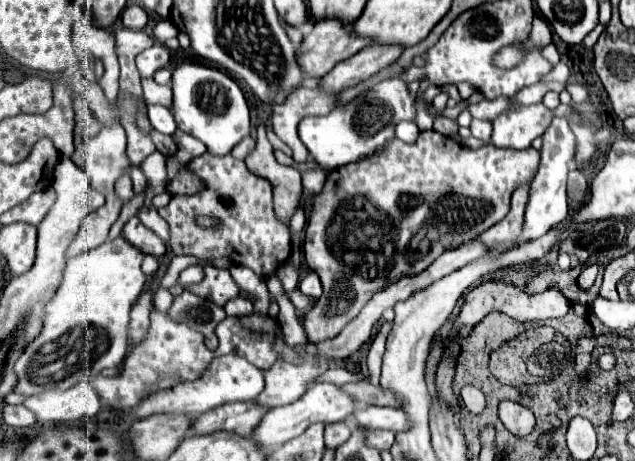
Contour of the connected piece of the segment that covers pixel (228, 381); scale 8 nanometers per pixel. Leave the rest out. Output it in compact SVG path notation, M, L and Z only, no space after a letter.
M220 356L212 360L208 366L208 372L200 380L178 384L178 388L172 388L168 392L158 392L156 396L150 396L140 408L134 408L134 414L138 418L156 414L156 412L208 412L220 404L226 402L246 402L256 400L256 396L264 390L264 372L258 370L252 362L244 360L242 356Z

